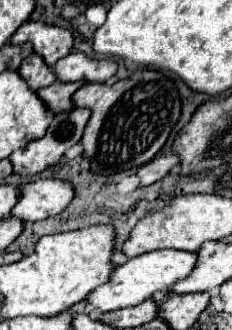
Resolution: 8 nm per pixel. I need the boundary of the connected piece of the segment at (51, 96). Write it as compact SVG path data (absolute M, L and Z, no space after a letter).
M56 81L44 89L38 89L38 95L44 99L44 103L54 111L60 113L64 109L72 109L72 95L76 89L80 89L84 85L84 81L74 81L74 83L64 83L64 81Z

